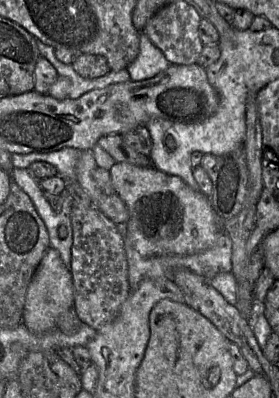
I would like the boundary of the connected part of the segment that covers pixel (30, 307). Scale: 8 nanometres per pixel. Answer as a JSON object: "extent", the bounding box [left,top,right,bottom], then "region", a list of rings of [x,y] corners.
{"extent":[23,247,74,334],"region":[[[49,247],[29,283],[23,309],[23,324],[35,334],[48,332],[57,328],[57,319],[71,307],[74,307],[74,286],[70,270],[62,262],[59,252]]]}

